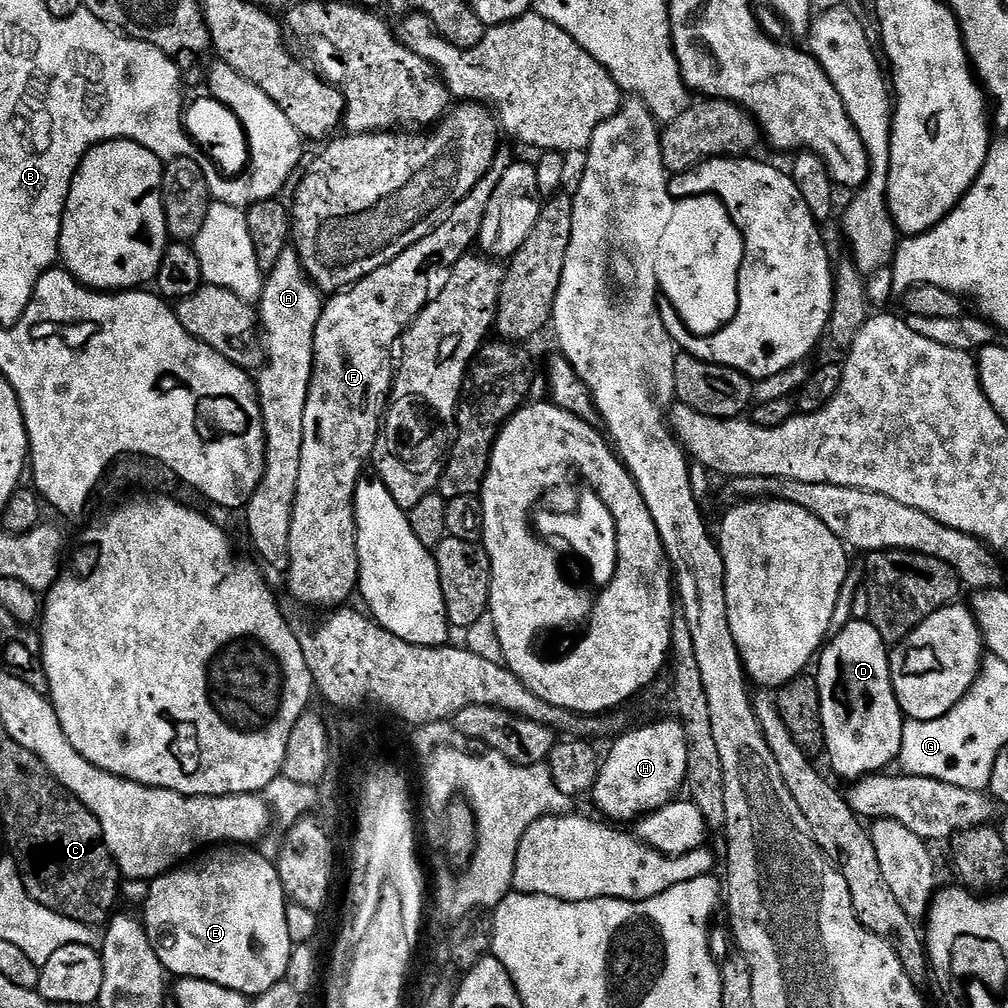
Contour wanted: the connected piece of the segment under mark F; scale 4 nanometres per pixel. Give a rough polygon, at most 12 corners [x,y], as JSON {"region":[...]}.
{"region":[[510,160],[316,327],[288,586],[359,585],[356,487],[392,347],[484,228]]}

